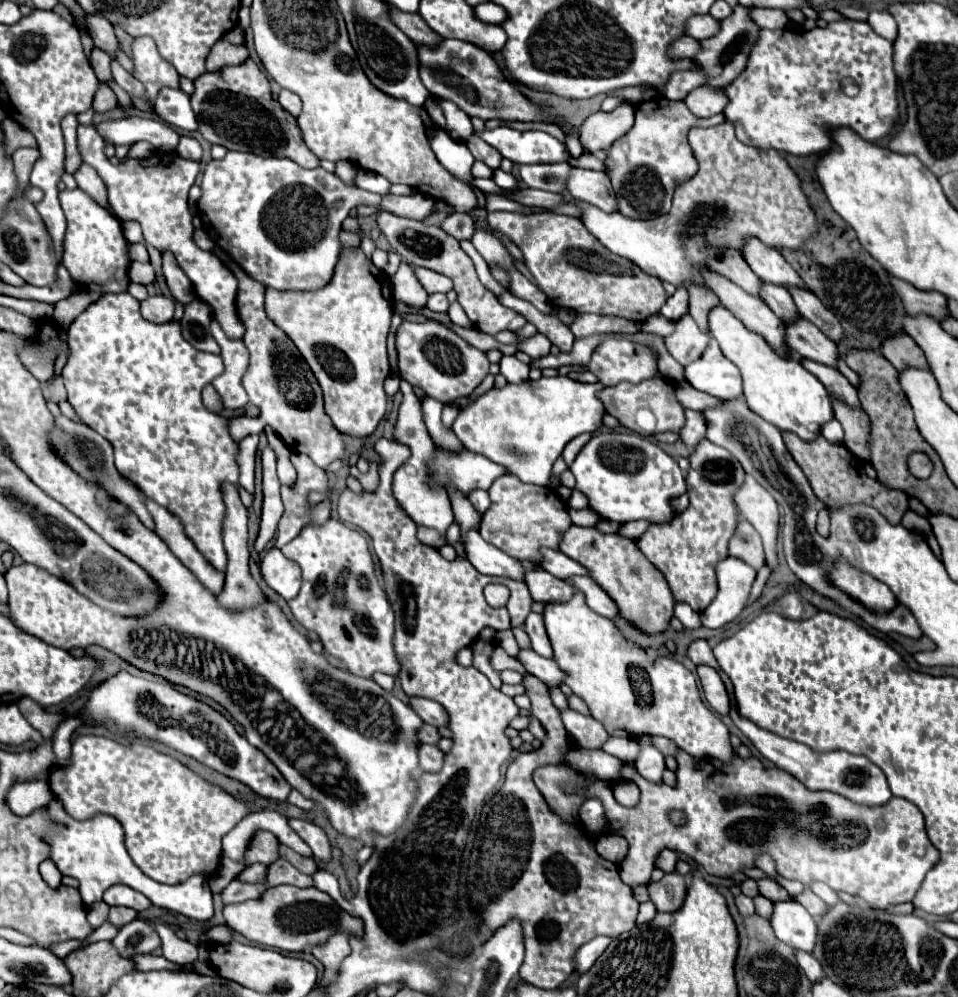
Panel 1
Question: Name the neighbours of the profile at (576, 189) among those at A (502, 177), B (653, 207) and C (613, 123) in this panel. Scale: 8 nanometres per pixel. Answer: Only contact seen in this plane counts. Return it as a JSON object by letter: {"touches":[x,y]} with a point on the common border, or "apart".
{"A":"apart","B":{"touches":[611,189]},"C":"apart"}

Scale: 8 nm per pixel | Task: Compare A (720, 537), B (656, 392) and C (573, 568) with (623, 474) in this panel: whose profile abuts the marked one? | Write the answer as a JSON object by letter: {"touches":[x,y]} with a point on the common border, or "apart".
{"A":{"touches":[664,524]},"B":{"touches":[639,434]},"C":"apart"}

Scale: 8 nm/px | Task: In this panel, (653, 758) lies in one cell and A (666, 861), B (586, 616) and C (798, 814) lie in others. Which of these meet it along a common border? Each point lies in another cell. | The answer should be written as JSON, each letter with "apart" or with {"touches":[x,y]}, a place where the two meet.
{"A":"apart","B":{"touches":[644,734]},"C":{"touches":[642,775]}}

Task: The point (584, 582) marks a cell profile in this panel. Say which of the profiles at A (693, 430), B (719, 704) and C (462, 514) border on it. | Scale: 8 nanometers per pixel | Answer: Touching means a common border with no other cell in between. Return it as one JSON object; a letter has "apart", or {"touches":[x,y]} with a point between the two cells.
{"A":"apart","B":"apart","C":"apart"}

